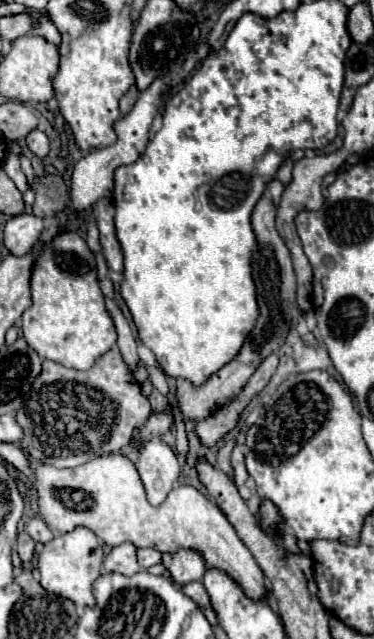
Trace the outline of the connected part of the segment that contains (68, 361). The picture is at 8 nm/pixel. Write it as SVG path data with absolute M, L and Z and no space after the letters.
M62 232L44 244L32 270L32 306L22 314L22 334L40 358L76 370L88 370L116 344L116 328L98 286L96 260L88 246L84 252L84 240L76 232Z

